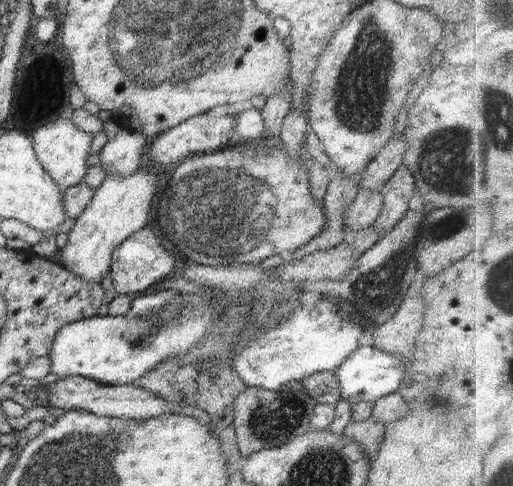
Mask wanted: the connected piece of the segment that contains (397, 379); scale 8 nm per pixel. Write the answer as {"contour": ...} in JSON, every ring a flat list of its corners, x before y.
{"contour":[[370,344,360,346,356,352,345,359,345,363,340,365,340,368,334,371,338,382,340,382,341,399,354,404,360,401,377,401,390,393,394,393,410,365,411,362,405,367,402,359,391,355,390,352,378,350]]}

